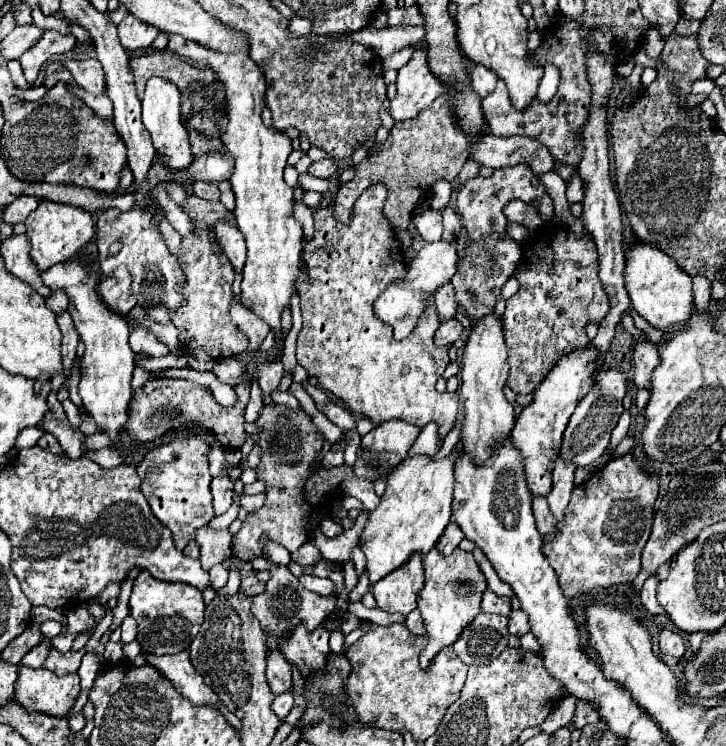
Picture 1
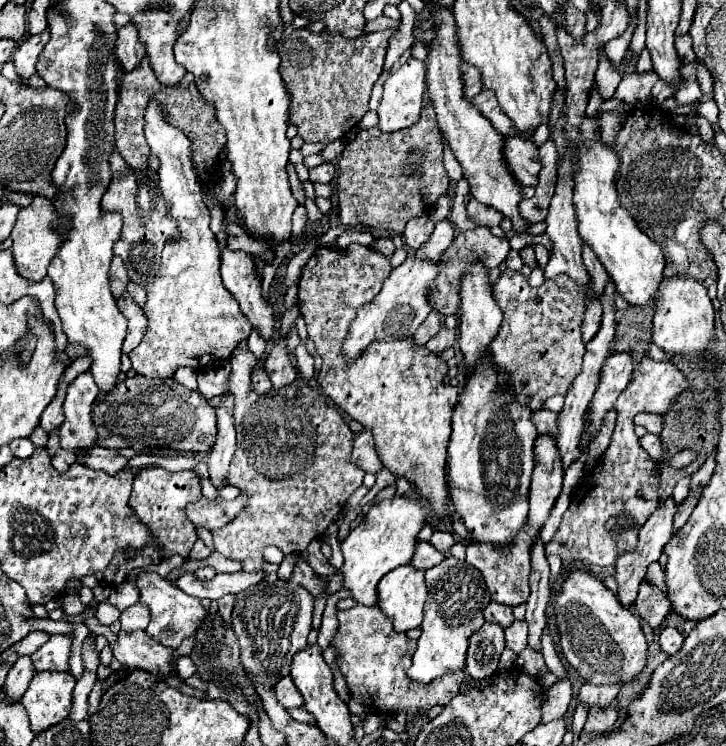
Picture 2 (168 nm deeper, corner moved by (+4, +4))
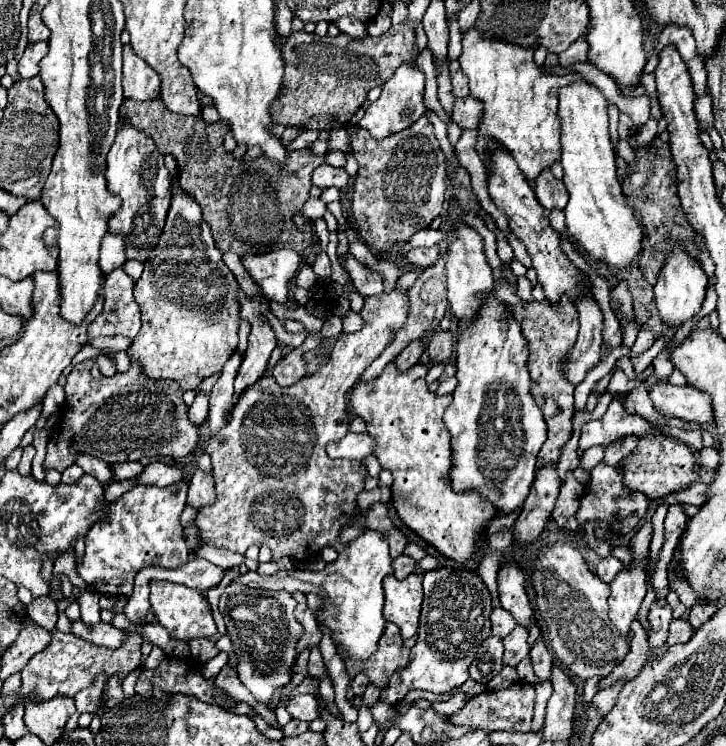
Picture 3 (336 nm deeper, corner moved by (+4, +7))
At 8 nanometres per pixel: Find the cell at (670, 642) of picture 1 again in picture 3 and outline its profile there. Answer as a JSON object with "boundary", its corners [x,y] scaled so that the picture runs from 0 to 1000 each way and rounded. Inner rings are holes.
{"boundary":[[[927,830],[924,840],[921,840],[921,854],[919,854],[919,865],[930,865],[930,862],[946,862],[949,854],[955,851],[955,840],[949,838],[949,832],[944,830]]]}

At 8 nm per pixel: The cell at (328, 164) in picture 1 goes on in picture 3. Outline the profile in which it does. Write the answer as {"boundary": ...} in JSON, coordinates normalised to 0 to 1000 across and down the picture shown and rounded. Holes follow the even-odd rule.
{"boundary":[[[439,221],[431,229],[431,248],[448,253],[448,251],[464,251],[472,253],[481,245],[481,235],[475,227],[464,227],[456,221]]]}

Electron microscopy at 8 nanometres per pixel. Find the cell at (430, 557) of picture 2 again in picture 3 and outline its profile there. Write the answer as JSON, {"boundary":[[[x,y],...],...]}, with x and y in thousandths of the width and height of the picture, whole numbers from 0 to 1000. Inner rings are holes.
{"boundary":[[[552,744],[552,747],[547,747],[544,749],[544,757],[541,757],[541,771],[547,773],[547,776],[558,776],[561,771],[566,771],[566,768],[572,768],[572,763],[574,763],[574,752],[572,749],[566,749],[563,744]]]}

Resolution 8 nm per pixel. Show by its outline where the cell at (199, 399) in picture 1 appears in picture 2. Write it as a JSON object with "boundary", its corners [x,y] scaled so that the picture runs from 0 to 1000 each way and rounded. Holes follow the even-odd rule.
{"boundary":[[[175,507],[161,515],[156,525],[147,525],[142,534],[128,539],[125,560],[134,574],[134,595],[156,603],[183,601],[189,609],[202,601],[227,598],[249,606],[288,606],[299,582],[296,547],[271,525],[252,520],[238,507]]]}

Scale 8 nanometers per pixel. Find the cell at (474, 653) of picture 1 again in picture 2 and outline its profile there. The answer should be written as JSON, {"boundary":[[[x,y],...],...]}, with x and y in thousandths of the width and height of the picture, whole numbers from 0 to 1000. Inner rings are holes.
{"boundary":[[[668,834],[663,839],[663,845],[654,847],[646,858],[640,901],[652,912],[668,912],[668,909],[679,906],[693,869],[696,869],[693,842],[685,836]]]}

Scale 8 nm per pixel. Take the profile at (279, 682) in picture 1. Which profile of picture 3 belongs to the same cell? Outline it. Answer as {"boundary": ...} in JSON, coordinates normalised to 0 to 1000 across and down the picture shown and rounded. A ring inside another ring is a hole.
{"boundary":[[[404,932],[395,940],[395,953],[401,961],[426,969],[437,961],[437,937],[431,932]]]}

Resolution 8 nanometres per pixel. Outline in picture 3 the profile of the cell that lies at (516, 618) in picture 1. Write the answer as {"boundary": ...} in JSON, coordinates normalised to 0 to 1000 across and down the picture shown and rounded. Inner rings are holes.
{"boundary":[[[712,838],[712,840],[693,857],[693,865],[696,865],[693,889],[696,889],[696,891],[709,894],[718,883],[723,883],[723,881],[729,878],[729,862],[726,862],[726,854],[729,854],[729,849],[723,846],[723,840]]]}

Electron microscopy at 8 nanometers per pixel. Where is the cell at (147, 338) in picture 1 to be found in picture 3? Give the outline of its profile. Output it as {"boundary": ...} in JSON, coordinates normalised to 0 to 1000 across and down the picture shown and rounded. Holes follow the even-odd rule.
{"boundary":[[[158,361],[145,371],[145,409],[134,428],[123,436],[123,452],[172,449],[183,454],[194,441],[191,409],[183,401],[183,377],[169,361]]]}

